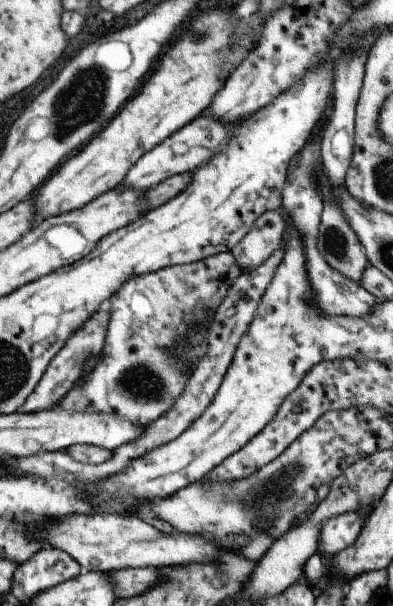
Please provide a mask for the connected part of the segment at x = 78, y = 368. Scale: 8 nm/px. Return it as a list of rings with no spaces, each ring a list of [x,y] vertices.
[[[103,305],[97,309],[83,324],[78,328],[61,347],[61,350],[51,357],[46,366],[45,372],[25,399],[19,412],[30,413],[43,409],[55,408],[56,402],[74,385],[84,372],[83,368],[86,361],[91,357],[99,355],[104,343],[106,328],[110,319],[109,308]]]

